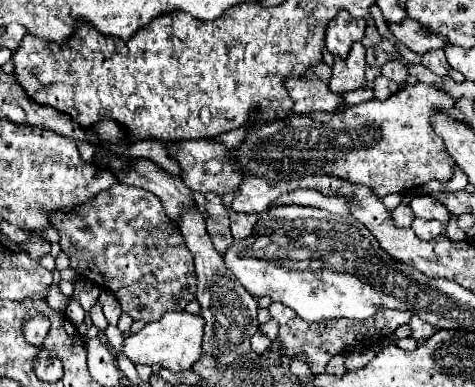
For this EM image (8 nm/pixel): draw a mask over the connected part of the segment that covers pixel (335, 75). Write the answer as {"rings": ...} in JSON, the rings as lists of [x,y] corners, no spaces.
{"rings":[[[356,43],[356,45],[352,45],[350,55],[346,59],[336,57],[336,63],[332,67],[330,91],[346,93],[346,91],[354,91],[354,89],[366,87],[366,79],[364,79],[364,69],[366,69],[364,51],[366,49],[360,43]]]}

